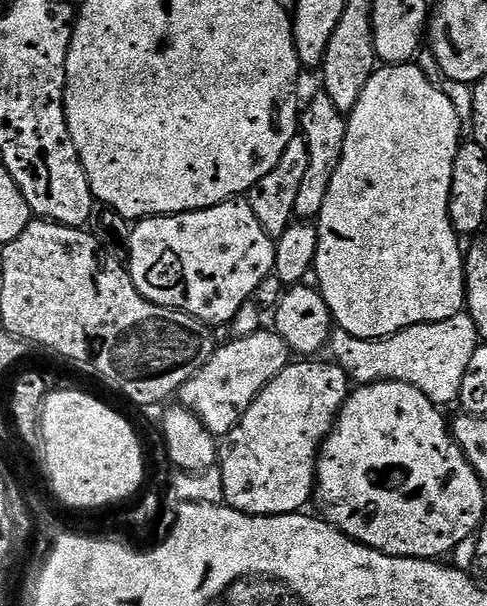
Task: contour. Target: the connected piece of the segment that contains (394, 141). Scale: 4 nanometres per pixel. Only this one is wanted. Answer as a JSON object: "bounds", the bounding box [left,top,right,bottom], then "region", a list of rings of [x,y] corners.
{"bounds":[314,63,466,339],"region":[[[412,63],[384,65],[373,73],[370,81],[366,81],[366,89],[362,89],[362,97],[358,97],[358,105],[354,105],[347,120],[348,128],[346,141],[342,145],[342,161],[338,161],[338,169],[334,169],[334,181],[330,181],[330,190],[326,192],[322,213],[315,220],[318,253],[314,268],[314,283],[330,309],[333,324],[354,337],[382,339],[390,338],[391,335],[410,326],[446,321],[447,318],[463,312],[466,307],[465,252],[460,249],[462,239],[457,235],[448,212],[450,181],[454,177],[454,157],[462,142],[462,132],[458,113],[454,113],[454,105],[450,105],[450,97],[446,97],[446,93],[439,86],[431,84],[422,73],[422,69]]]}

